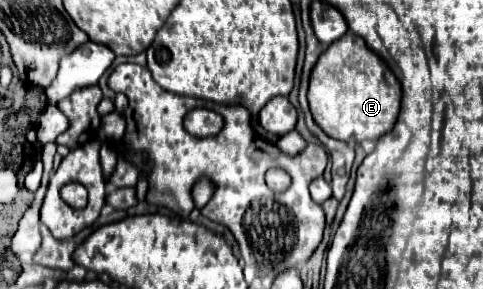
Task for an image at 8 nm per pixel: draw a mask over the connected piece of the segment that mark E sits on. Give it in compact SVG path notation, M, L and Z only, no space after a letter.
M347 32L343 38L335 40L317 60L311 80L309 80L309 106L315 122L335 140L343 142L363 142L363 140L379 140L383 134L393 130L399 110L401 110L401 84L395 78L395 74L389 70L389 66L365 44L363 38L359 38L353 32Z

